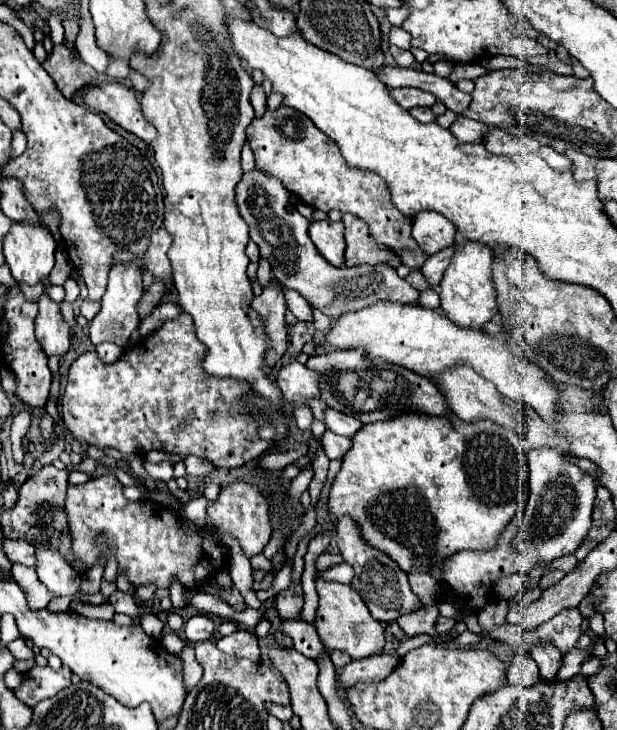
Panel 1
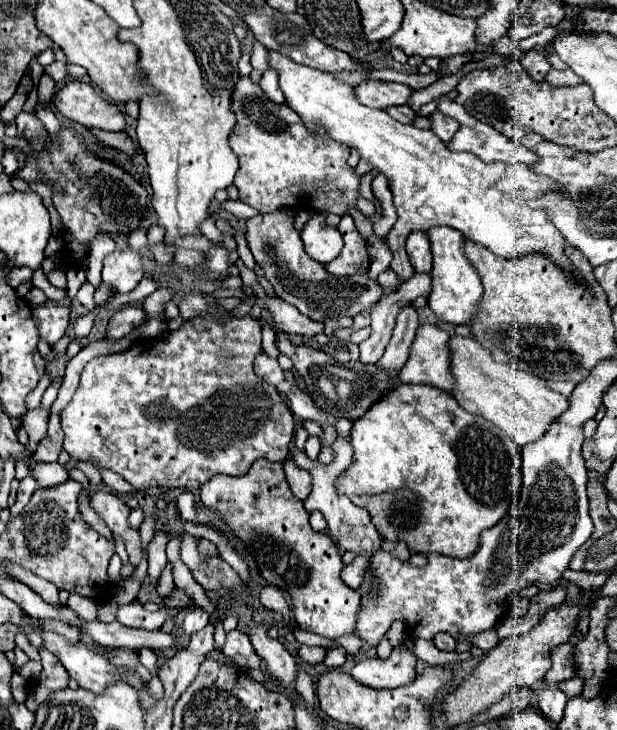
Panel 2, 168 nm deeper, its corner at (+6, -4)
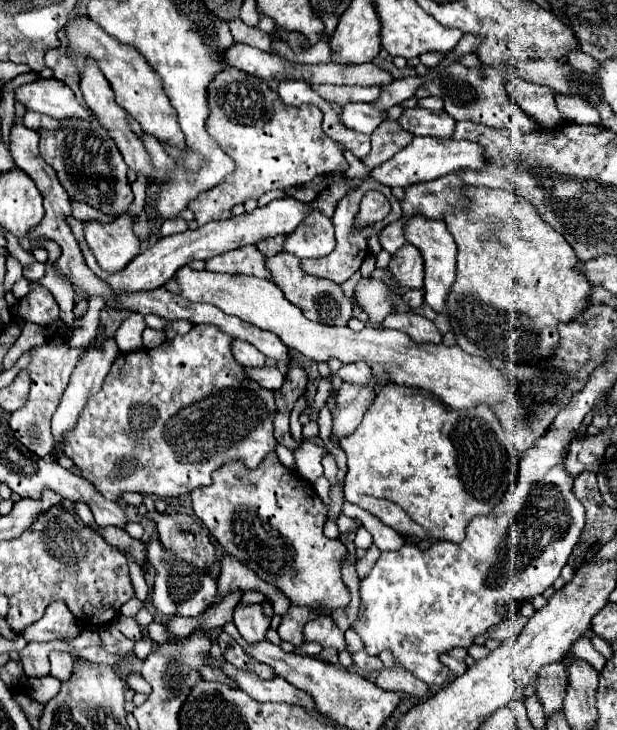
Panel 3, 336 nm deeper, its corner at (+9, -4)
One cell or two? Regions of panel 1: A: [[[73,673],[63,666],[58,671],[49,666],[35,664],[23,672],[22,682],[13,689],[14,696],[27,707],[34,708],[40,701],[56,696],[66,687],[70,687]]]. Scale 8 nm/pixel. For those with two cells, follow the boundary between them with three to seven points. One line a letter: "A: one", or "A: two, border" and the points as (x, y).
A: one

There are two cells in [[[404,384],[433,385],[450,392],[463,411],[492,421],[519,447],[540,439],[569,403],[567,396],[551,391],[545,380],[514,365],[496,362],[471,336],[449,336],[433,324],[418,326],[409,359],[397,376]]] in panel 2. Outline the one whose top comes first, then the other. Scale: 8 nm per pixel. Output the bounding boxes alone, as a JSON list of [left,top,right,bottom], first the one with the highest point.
[[397,324,453,392],[448,335,569,447]]

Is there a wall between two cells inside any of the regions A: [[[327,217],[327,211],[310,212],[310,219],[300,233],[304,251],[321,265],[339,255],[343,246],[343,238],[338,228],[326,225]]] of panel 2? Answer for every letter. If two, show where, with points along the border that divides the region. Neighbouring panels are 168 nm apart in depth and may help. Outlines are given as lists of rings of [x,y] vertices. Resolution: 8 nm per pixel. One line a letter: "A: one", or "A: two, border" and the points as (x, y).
A: one

